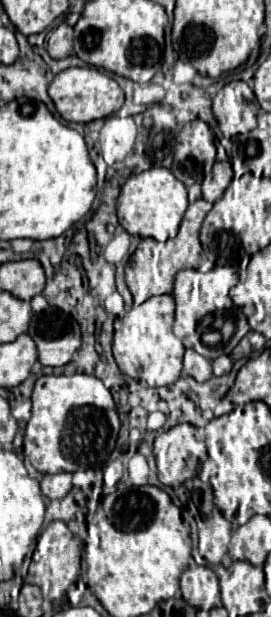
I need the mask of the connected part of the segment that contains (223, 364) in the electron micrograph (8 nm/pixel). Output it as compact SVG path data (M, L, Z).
M220 355L218 359L212 361L212 371L216 377L222 377L222 375L228 375L232 369L232 361L228 355Z

